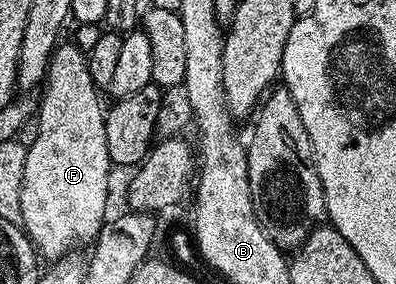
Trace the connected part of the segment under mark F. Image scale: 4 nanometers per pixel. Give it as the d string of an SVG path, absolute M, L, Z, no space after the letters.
M75 43L57 44L56 50L52 53L52 58L48 60L48 75L46 84L43 86L44 98L41 96L38 101L38 118L39 118L39 134L34 145L27 148L25 171L22 174L21 183L21 217L22 227L28 234L28 238L32 240L33 246L38 250L41 258L49 257L49 262L55 263L61 257L67 257L75 254L76 249L80 249L83 245L91 246L95 242L96 237L100 233L100 228L104 226L108 209L108 172L114 169L110 155L106 151L106 127L104 126L104 118L106 116L105 106L100 106L101 90L94 83L94 79L90 79L90 71L88 70L88 59L86 54L80 50Z

